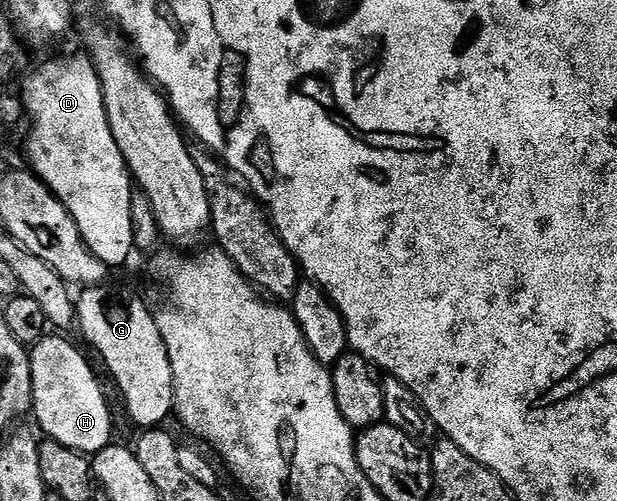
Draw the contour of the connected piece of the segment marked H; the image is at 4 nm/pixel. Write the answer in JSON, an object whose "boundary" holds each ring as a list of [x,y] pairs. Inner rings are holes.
{"boundary":[[[44,335],[38,342],[30,346],[29,352],[31,354],[31,366],[33,367],[33,417],[39,420],[39,425],[44,429],[46,436],[50,440],[61,443],[65,447],[77,450],[78,453],[86,453],[88,455],[94,455],[100,453],[101,450],[107,448],[112,444],[113,437],[111,437],[111,409],[107,406],[107,397],[103,394],[103,389],[99,386],[99,381],[95,378],[95,373],[91,370],[91,365],[87,362],[87,357],[74,345],[71,341],[66,341],[66,336],[63,335]]]}

